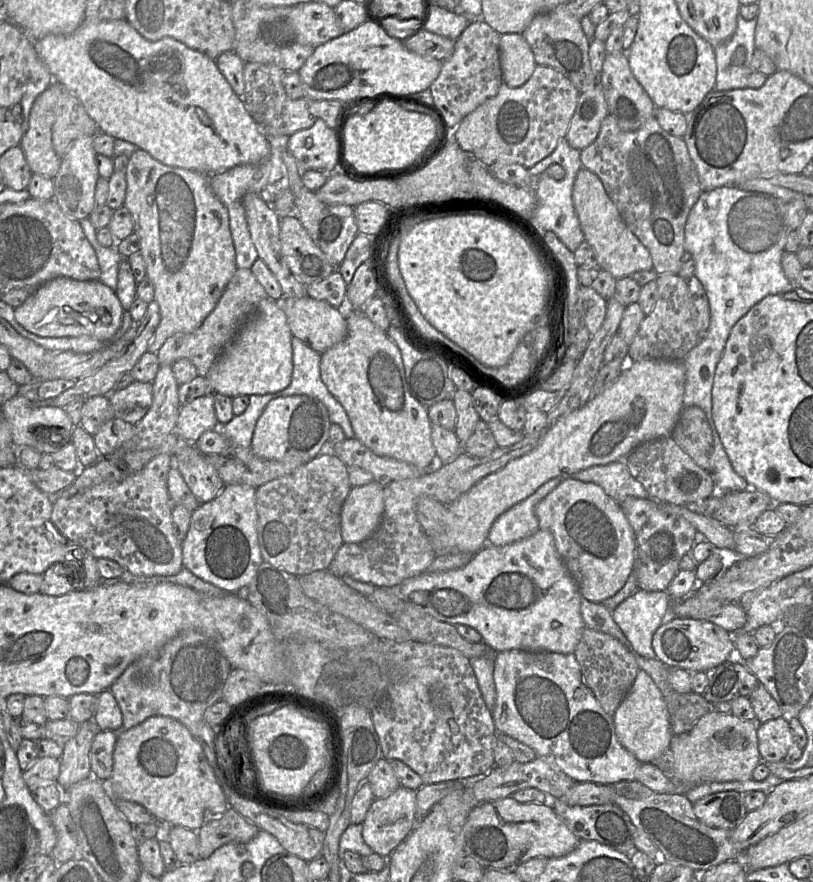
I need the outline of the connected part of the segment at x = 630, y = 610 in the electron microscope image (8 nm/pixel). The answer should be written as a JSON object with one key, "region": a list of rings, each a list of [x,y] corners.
{"region":[[[638,589],[612,611],[613,619],[628,639],[631,649],[642,657],[656,658],[653,635],[671,616],[672,601],[668,591]]]}

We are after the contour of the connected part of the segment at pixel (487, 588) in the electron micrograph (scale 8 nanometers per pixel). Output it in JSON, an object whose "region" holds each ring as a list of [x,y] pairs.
{"region":[[[542,529],[508,545],[487,544],[464,567],[444,572],[425,571],[405,579],[398,585],[397,594],[404,602],[422,608],[439,621],[472,627],[480,633],[482,642],[495,652],[524,650],[574,654],[586,628],[580,611],[579,588],[556,550],[553,535]]]}

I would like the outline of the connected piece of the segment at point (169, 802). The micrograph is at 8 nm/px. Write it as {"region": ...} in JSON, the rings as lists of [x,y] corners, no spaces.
{"region":[[[164,716],[149,717],[129,730],[118,732],[113,752],[112,775],[107,787],[114,799],[138,803],[156,820],[197,832],[209,820],[228,809],[227,799],[207,762],[201,745],[179,721]]]}

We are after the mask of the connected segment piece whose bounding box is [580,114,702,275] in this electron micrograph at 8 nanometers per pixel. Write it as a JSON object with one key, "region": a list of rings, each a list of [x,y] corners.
{"region":[[[607,115],[602,121],[596,140],[580,152],[583,168],[596,174],[607,195],[617,207],[623,221],[630,231],[648,249],[653,270],[658,275],[678,274],[681,259],[685,253],[684,230],[688,215],[702,193],[696,167],[689,155],[683,138],[666,132],[655,116],[647,119],[637,130],[623,131],[613,115]]]}

